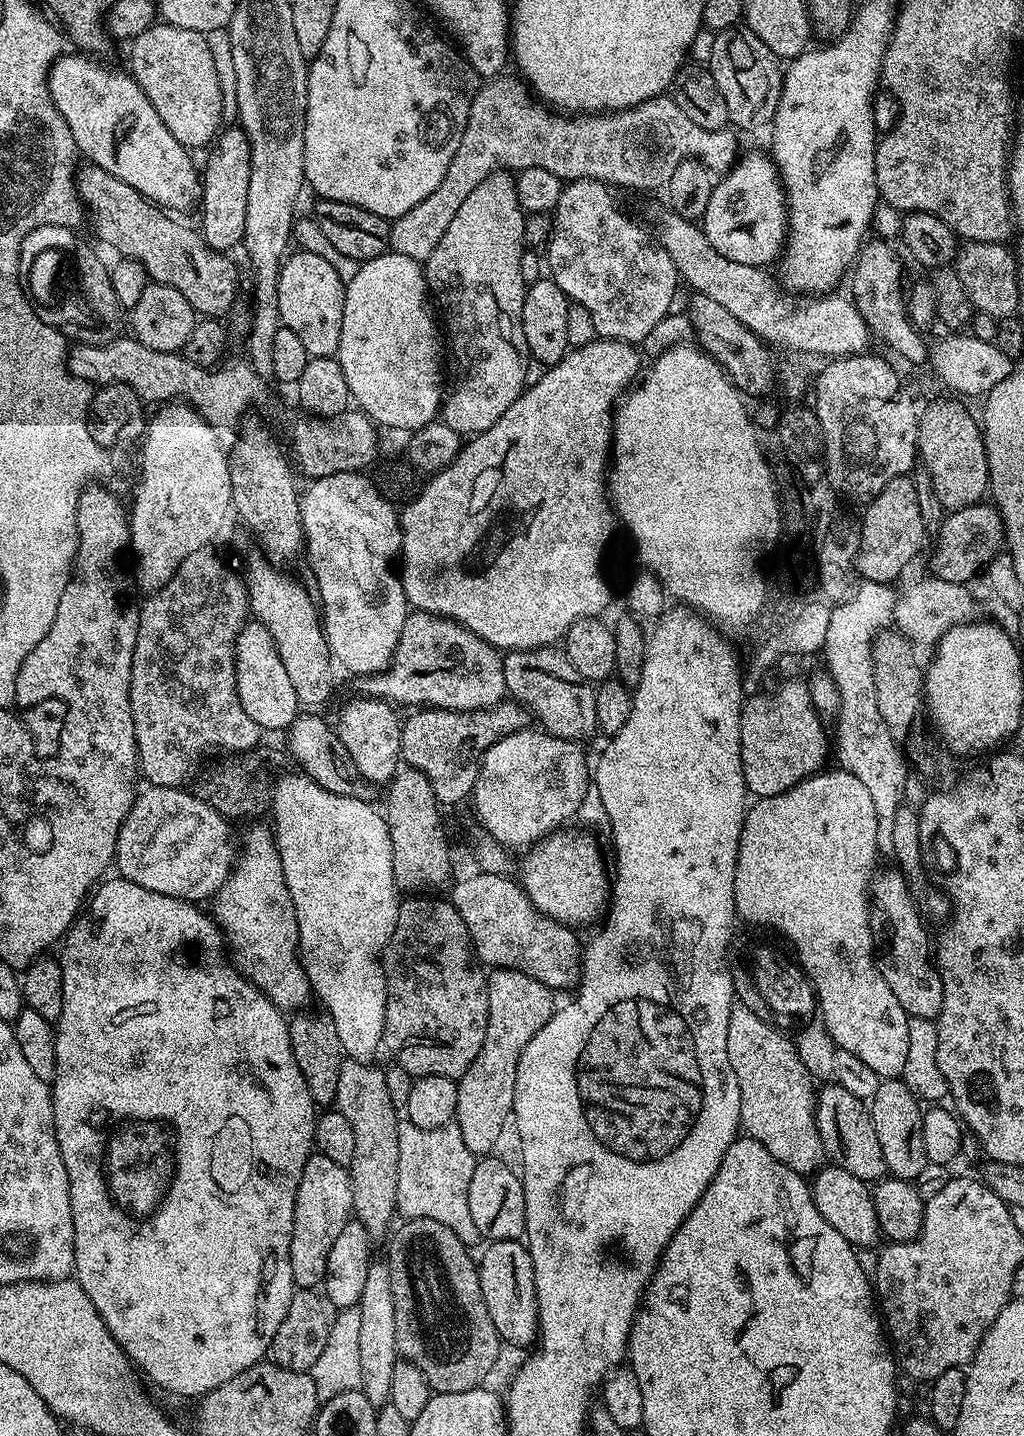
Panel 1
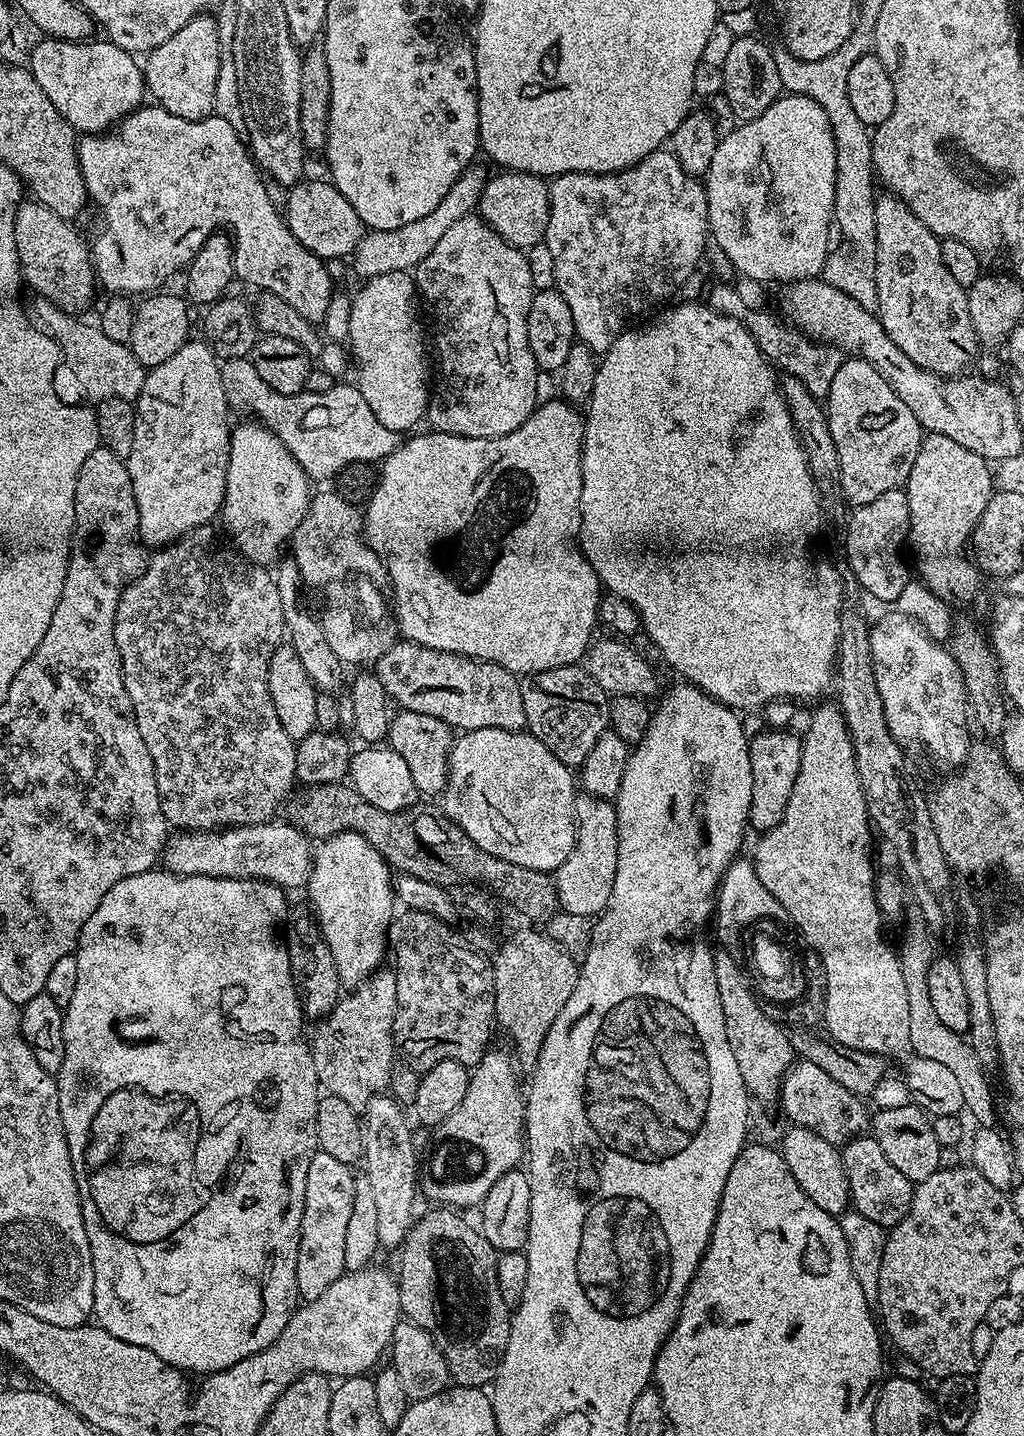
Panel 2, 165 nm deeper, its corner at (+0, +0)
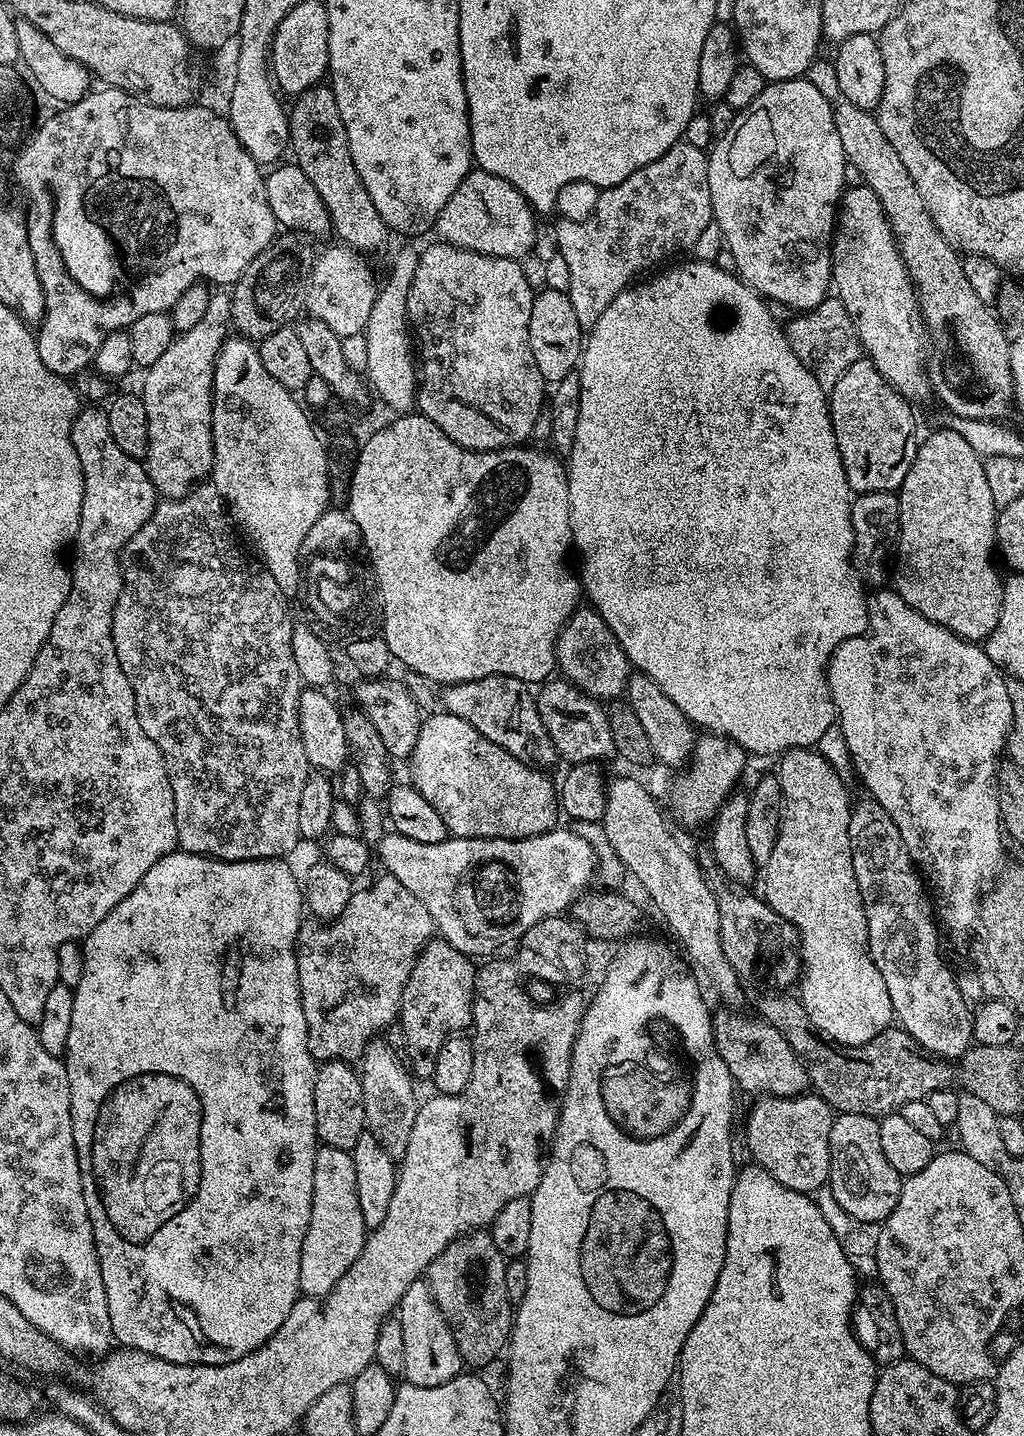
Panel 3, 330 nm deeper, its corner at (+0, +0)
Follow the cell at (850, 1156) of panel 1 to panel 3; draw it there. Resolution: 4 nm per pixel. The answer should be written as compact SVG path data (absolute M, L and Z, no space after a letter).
M723 1010L712 1017L712 1033L716 1049L730 1070L735 1087L744 1092L765 1096L798 1096L809 1091L808 1072L796 1051L770 1026L755 1015L743 1016L740 1010Z

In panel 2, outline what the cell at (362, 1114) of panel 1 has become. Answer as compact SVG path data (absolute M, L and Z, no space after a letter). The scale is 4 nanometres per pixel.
M384 970L375 971L367 980L361 981L360 984L353 987L351 991L347 994L341 995L339 999L337 999L335 1006L333 1006L327 1016L323 1017L319 1021L320 1024L316 1028L316 1033L311 1033L310 1036L310 1047L312 1049L312 1061L314 1062L314 1070L316 1071L316 1077L320 1080L320 1087L323 1089L327 1095L337 1096L338 1098L342 1098L346 1102L346 1106L350 1106L351 1108L355 1108L357 1110L363 1110L366 1108L368 1104L368 1100L374 1098L375 1096L381 1095L389 1087L391 1082L391 1076L394 1071L394 1061L392 1059L397 1059L398 1053L396 1050L396 1042L392 1038L392 1027L394 1026L394 1010L396 1009L396 974L395 971L388 970L388 972L384 972Z

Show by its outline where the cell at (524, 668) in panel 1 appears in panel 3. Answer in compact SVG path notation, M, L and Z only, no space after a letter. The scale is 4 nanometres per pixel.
M552 678L539 685L535 693L536 709L554 742L557 757L569 760L569 765L604 762L607 756L616 756L614 738L610 738L610 722L605 705L595 696L588 696L580 688L563 678Z

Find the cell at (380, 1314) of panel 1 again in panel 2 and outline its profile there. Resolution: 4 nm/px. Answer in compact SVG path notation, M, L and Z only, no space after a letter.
M381 1094L368 1100L362 1112L364 1129L364 1172L370 1178L377 1209L377 1231L381 1249L395 1251L404 1243L414 1223L414 1202L418 1196L418 1158L405 1109L395 1098Z

